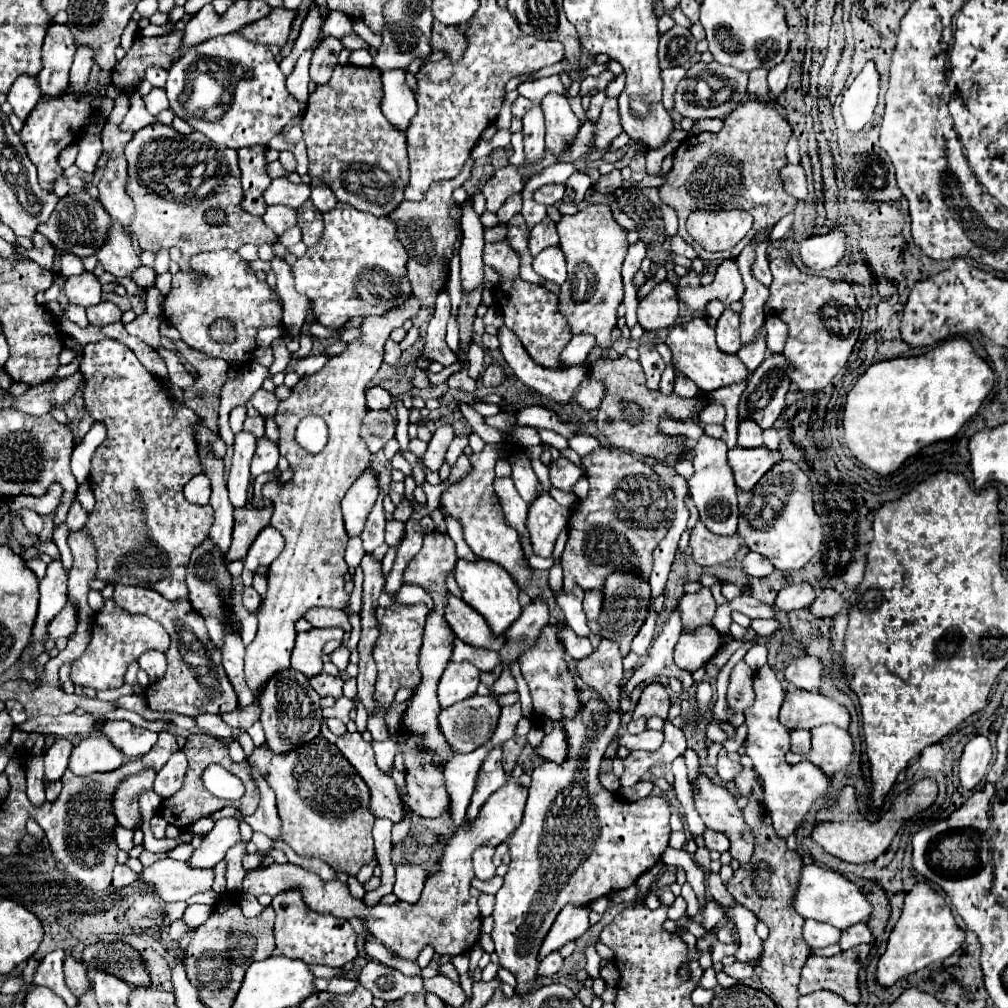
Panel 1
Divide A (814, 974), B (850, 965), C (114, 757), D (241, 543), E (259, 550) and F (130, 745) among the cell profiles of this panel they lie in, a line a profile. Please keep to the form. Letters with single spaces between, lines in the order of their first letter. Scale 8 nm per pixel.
A B
C
D
E
F

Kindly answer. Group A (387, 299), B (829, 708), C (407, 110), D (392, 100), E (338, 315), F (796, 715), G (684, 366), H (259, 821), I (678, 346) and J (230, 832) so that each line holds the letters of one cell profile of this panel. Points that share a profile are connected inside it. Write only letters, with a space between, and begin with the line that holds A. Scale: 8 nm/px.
A E
B F
C D
G I
H
J

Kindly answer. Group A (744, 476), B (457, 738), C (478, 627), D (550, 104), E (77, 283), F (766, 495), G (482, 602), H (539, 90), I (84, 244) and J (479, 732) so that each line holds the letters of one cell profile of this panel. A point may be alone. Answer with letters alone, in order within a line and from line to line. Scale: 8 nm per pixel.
A
B J
C
D
E
F
G
H
I

